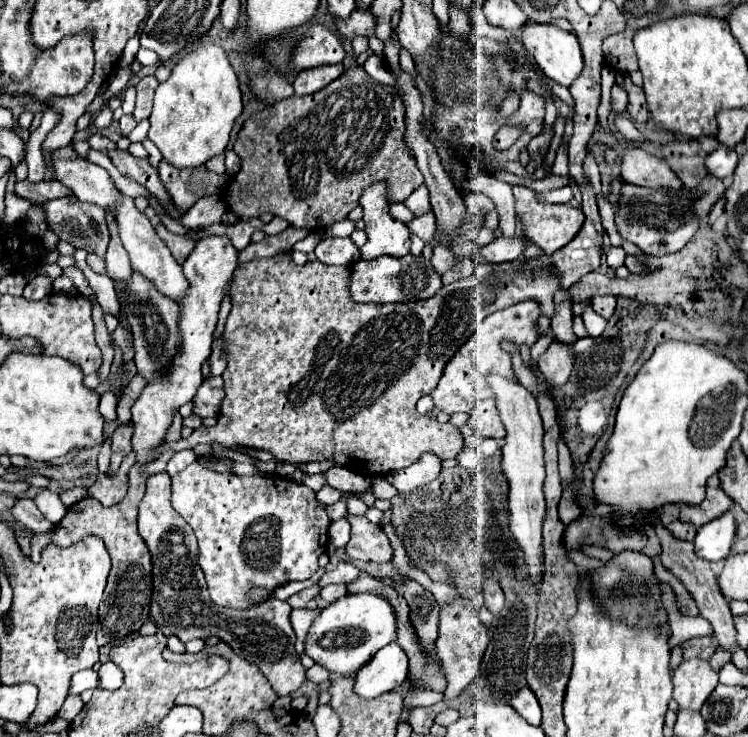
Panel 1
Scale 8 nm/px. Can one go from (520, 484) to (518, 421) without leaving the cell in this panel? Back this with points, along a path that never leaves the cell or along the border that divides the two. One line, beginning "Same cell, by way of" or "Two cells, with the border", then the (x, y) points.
Same cell, by way of (522, 453)

